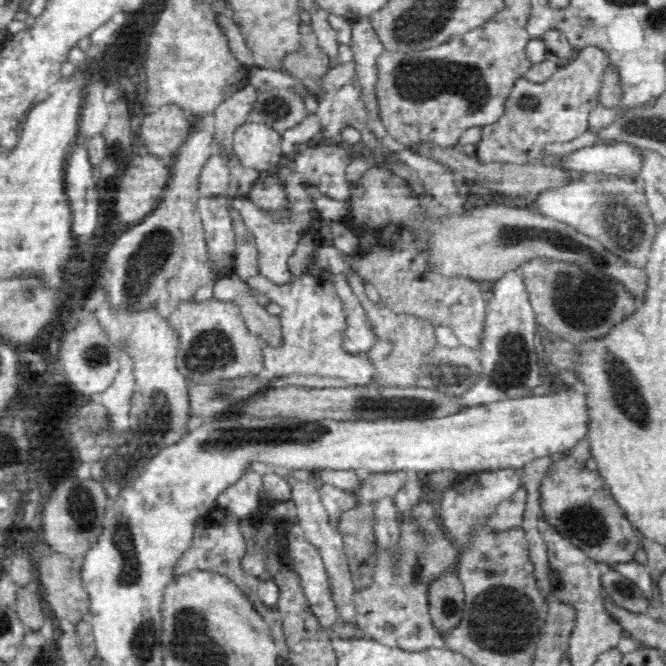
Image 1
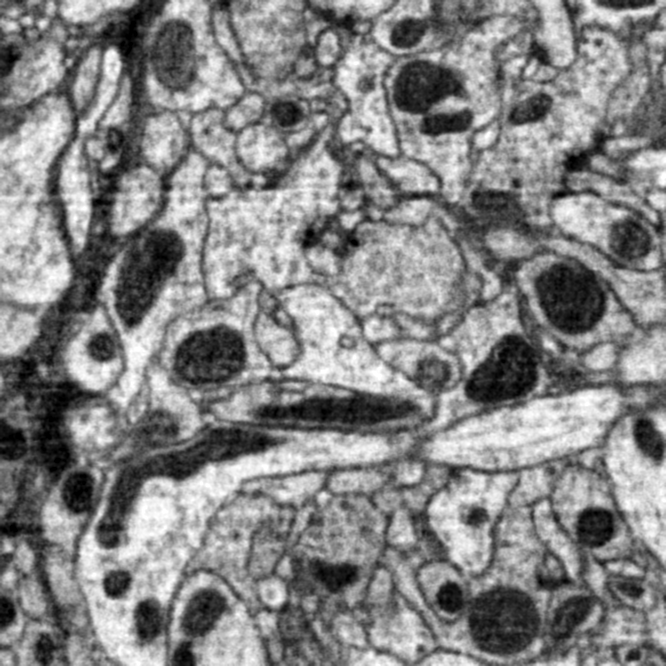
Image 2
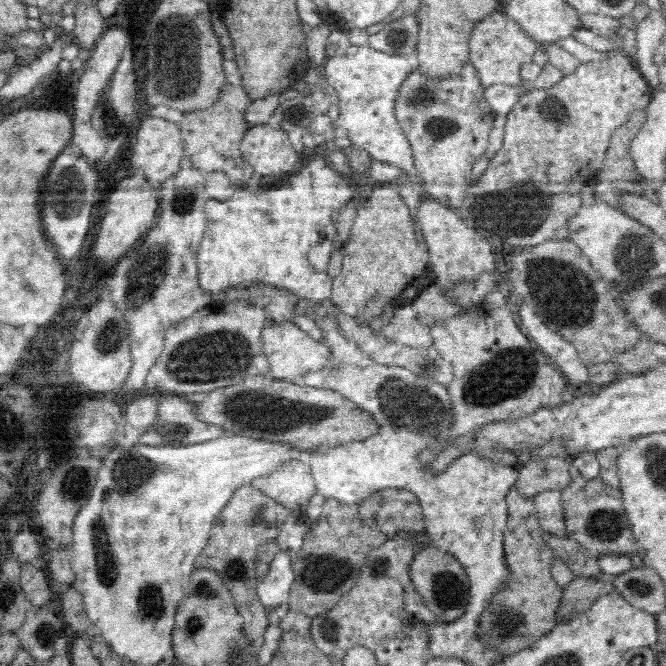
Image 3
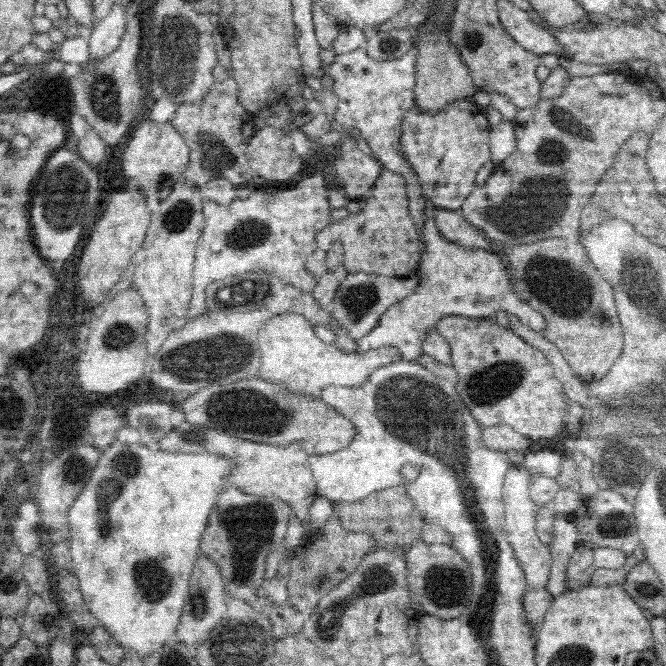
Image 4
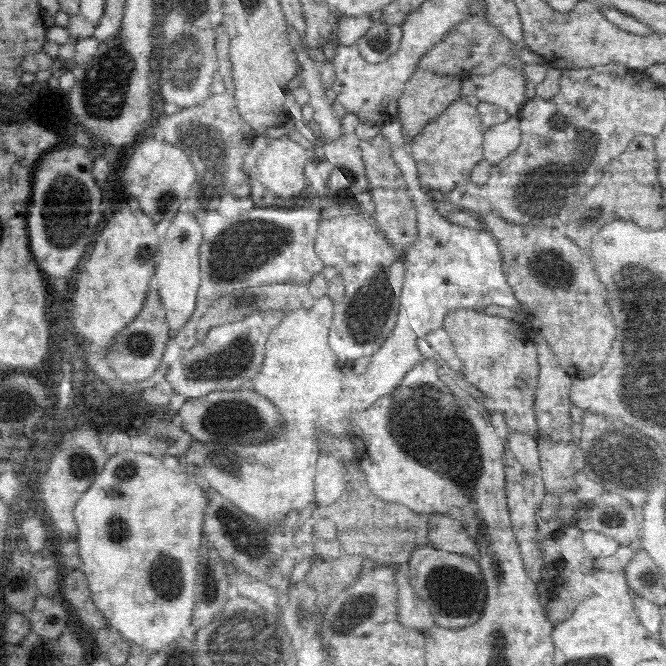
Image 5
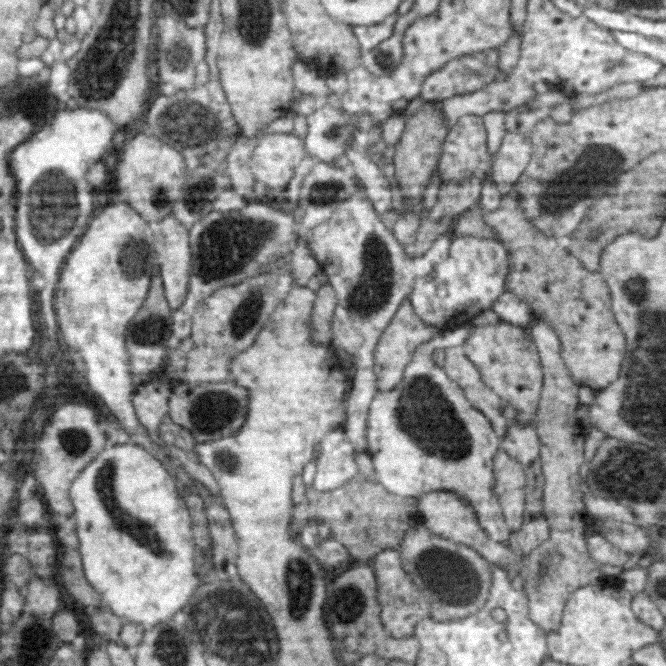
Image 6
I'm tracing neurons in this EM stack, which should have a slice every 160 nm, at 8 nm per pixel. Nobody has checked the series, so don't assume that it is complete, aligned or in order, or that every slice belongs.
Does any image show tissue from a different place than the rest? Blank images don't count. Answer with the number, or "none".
none

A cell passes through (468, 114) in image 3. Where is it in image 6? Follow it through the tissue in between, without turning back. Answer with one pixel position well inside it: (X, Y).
(465, 154)

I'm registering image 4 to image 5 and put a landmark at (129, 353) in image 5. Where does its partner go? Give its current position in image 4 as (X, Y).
(123, 343)

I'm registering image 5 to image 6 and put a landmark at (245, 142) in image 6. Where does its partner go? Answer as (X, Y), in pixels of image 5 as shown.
(251, 152)

